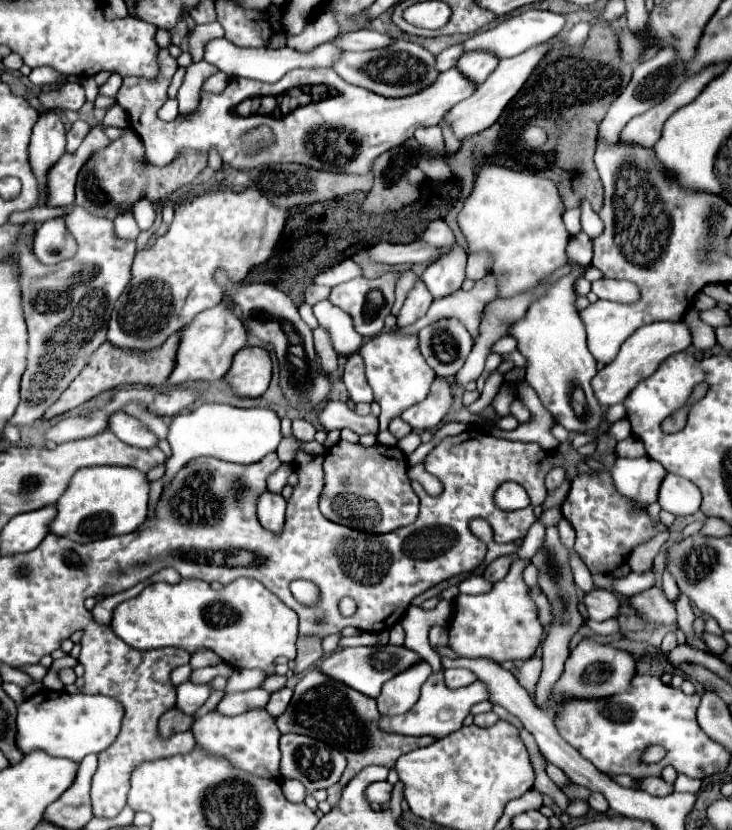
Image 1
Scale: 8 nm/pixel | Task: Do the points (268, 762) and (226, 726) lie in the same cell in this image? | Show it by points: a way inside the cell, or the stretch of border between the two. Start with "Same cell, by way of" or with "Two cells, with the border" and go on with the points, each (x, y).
Same cell, by way of (256, 751), (230, 740)

